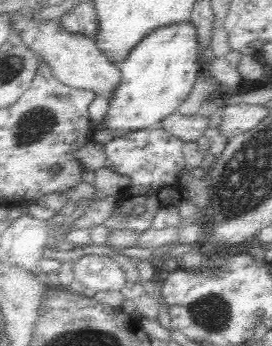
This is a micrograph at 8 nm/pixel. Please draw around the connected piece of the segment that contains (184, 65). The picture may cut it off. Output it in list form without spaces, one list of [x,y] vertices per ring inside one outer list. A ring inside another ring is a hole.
[[[190,21],[159,26],[135,44],[127,58],[119,64],[121,84],[109,100],[110,110],[104,121],[105,126],[119,135],[160,126],[167,116],[177,112],[202,72],[195,26]]]

